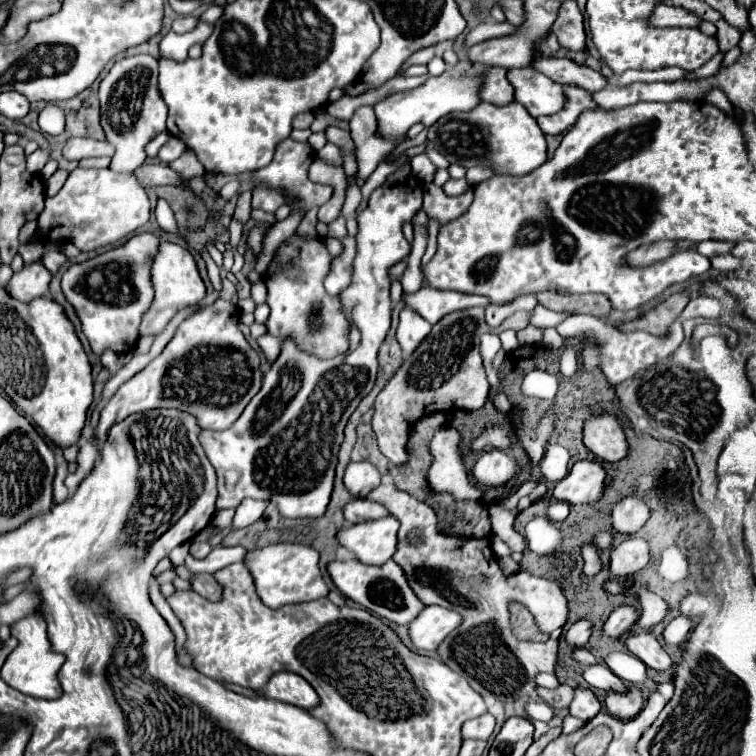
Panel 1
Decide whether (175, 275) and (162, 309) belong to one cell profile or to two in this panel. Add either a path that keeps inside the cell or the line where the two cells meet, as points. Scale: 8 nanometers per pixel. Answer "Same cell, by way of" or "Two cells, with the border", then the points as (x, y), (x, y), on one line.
Same cell, by way of (176, 293)

